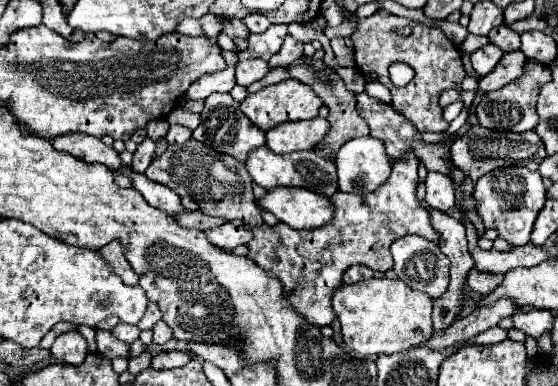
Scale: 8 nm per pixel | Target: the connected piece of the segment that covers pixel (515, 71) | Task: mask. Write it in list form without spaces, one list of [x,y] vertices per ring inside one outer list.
[[[521,50],[515,52],[507,52],[499,64],[493,68],[493,72],[489,72],[487,76],[483,76],[479,80],[479,90],[481,92],[493,92],[503,88],[505,84],[517,80],[523,72],[523,64],[527,62],[527,56],[523,56]]]

